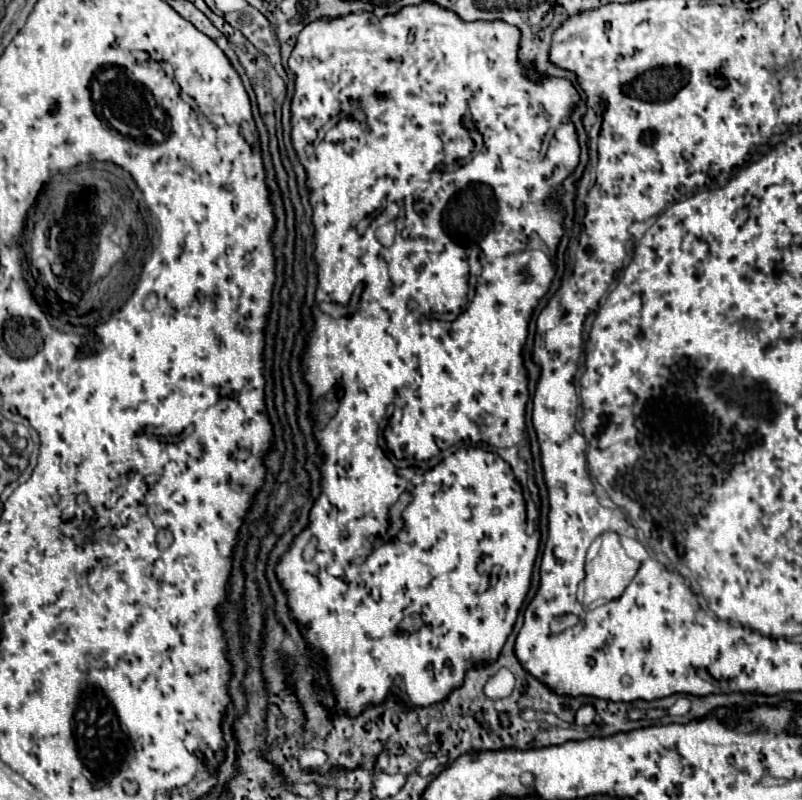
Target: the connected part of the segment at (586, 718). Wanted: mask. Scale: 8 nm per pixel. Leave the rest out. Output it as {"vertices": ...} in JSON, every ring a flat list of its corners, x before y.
{"vertices":[[582,706,578,710,578,714,576,714,576,726,588,726,588,724,592,724,594,716,596,716,596,712,594,712,592,706]]}

